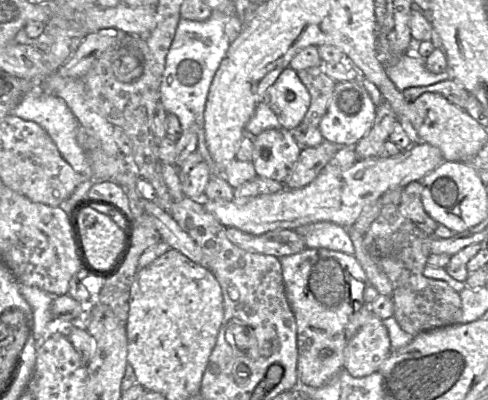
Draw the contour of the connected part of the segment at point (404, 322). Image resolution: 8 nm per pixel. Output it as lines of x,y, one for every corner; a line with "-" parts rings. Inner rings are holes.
393,204
382,207
379,216
364,234
365,249
393,286
393,318
402,330
414,337
425,331
459,324
462,317
460,294
446,282
427,278
423,274
430,255
431,240
432,236
404,217
398,206

